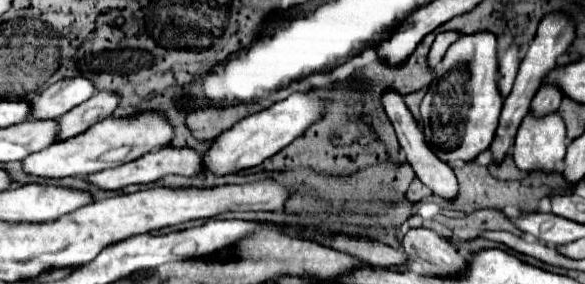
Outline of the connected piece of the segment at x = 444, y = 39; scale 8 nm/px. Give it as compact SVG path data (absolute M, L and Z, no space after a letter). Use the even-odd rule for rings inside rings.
M448 30L448 32L440 32L440 34L436 34L436 40L432 42L430 52L428 52L428 58L426 58L430 70L434 70L436 64L444 58L446 50L448 50L450 44L454 42L454 38L458 38L458 34L460 34L458 30Z

